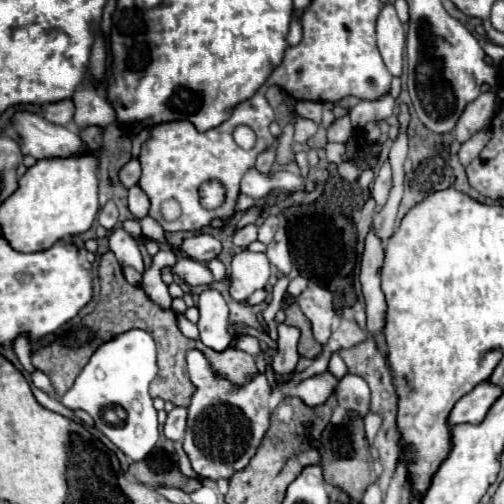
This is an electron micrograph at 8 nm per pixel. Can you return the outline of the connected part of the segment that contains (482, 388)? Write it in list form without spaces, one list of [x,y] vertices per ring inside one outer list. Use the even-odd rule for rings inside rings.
[[[483,382],[477,384],[467,396],[459,398],[455,408],[449,412],[447,424],[455,426],[455,424],[479,424],[485,414],[489,412],[489,408],[493,406],[493,402],[503,394],[503,388],[491,384],[491,382]]]

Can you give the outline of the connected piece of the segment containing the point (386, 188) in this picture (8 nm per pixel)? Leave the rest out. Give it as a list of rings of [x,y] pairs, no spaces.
[[[385,162],[385,164],[381,166],[381,170],[379,170],[373,186],[371,186],[371,196],[375,198],[375,202],[377,202],[379,206],[383,206],[383,204],[387,202],[389,192],[391,192],[391,186],[393,186],[391,166],[389,166],[389,162]]]

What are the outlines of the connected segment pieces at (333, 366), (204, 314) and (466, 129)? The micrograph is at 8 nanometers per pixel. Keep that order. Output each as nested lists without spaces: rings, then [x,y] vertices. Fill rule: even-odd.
[[[333,354],[333,356],[331,356],[329,372],[331,372],[337,380],[341,380],[341,378],[347,374],[347,366],[343,364],[343,360],[341,360],[341,356],[339,356],[339,354]]]
[[[205,290],[199,296],[197,304],[201,318],[197,322],[199,332],[201,332],[201,342],[207,348],[213,348],[215,352],[223,352],[229,348],[229,310],[223,300],[223,296],[217,290]]]
[[[489,90],[489,92],[483,92],[477,100],[473,100],[461,114],[457,126],[455,126],[455,138],[459,140],[459,144],[467,142],[475,132],[483,130],[489,120],[491,120],[491,114],[495,112],[495,102],[497,102],[497,94],[499,90]]]

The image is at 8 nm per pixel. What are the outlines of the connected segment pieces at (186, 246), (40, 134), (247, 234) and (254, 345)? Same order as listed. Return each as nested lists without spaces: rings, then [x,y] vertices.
[[[201,234],[201,236],[185,240],[181,250],[185,250],[189,254],[189,258],[193,258],[197,262],[205,262],[205,260],[213,260],[219,256],[221,242],[209,234]]]
[[[17,112],[13,118],[13,126],[23,138],[21,152],[31,154],[33,158],[71,158],[83,156],[89,152],[87,142],[79,136],[79,132],[57,126],[31,112]]]
[[[247,224],[247,226],[239,228],[233,236],[233,244],[241,246],[241,248],[247,248],[255,240],[257,240],[257,226],[255,224]]]
[[[244,336],[239,340],[232,341],[230,347],[236,350],[243,350],[251,354],[253,357],[256,357],[260,352],[258,339],[251,336]]]

